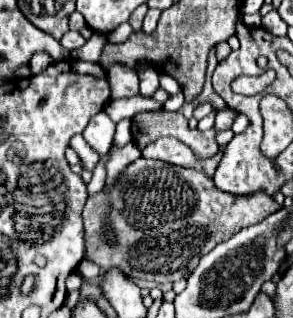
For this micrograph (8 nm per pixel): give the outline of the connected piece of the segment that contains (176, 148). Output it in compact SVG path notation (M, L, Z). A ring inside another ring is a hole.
M156 139L142 149L142 157L160 159L160 161L180 165L180 167L200 167L206 175L212 177L222 151L224 149L220 149L216 153L216 157L212 157L212 159L196 159L196 155L192 155L192 151L188 147L184 147L184 143L180 143L176 139Z

